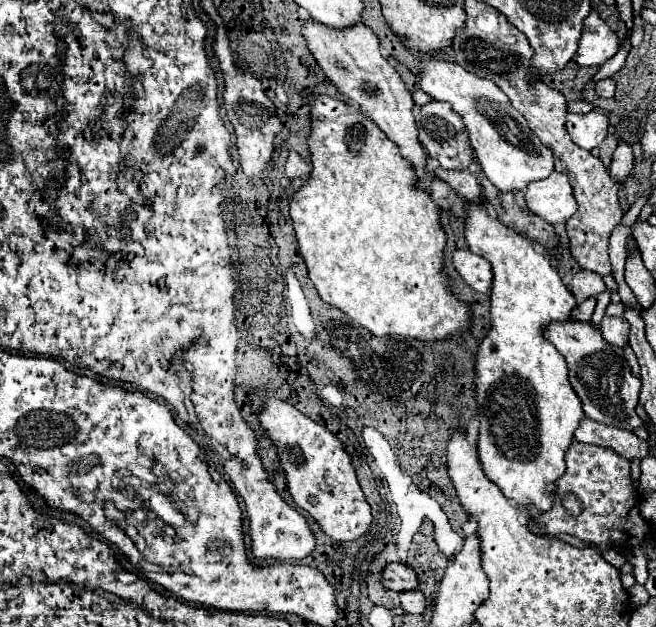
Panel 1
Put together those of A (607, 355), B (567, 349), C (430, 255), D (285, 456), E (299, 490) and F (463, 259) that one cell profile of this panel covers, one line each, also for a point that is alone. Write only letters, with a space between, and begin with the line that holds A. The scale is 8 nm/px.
A B
C
D E
F

